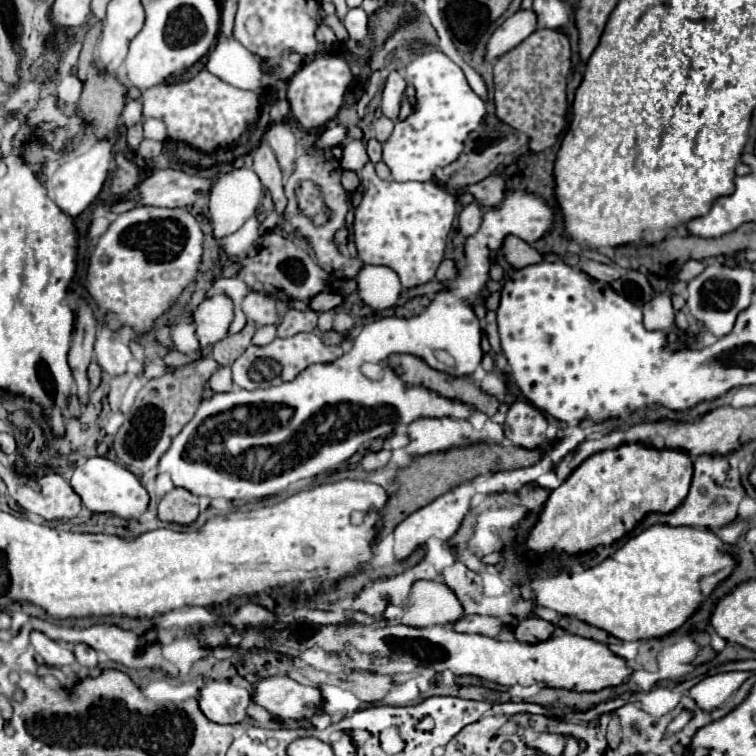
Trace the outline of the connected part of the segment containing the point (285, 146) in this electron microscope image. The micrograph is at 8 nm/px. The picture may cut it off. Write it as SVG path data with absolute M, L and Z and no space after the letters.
M275 122L265 132L263 138L271 146L271 150L275 152L277 162L283 168L283 172L291 174L295 168L295 158L297 158L297 140L295 140L293 132L283 122Z

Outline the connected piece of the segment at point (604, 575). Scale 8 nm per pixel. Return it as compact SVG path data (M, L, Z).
M653 524L627 538L601 564L583 572L559 570L555 576L531 576L537 606L577 618L619 640L665 636L679 628L735 568L723 542L707 528Z

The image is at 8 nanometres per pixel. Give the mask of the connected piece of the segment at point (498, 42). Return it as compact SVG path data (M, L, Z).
M519 10L511 18L507 18L491 36L487 44L487 60L495 60L497 56L509 52L517 44L521 44L527 36L531 36L539 28L537 14L533 10Z

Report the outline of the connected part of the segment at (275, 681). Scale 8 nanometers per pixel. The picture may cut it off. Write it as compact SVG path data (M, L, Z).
M283 674L267 676L267 678L261 678L261 680L253 682L253 696L251 696L251 700L253 700L253 704L263 706L275 718L283 718L283 720L309 718L321 706L321 694L319 694L317 688L303 686L303 684L291 680L289 676L283 676Z

